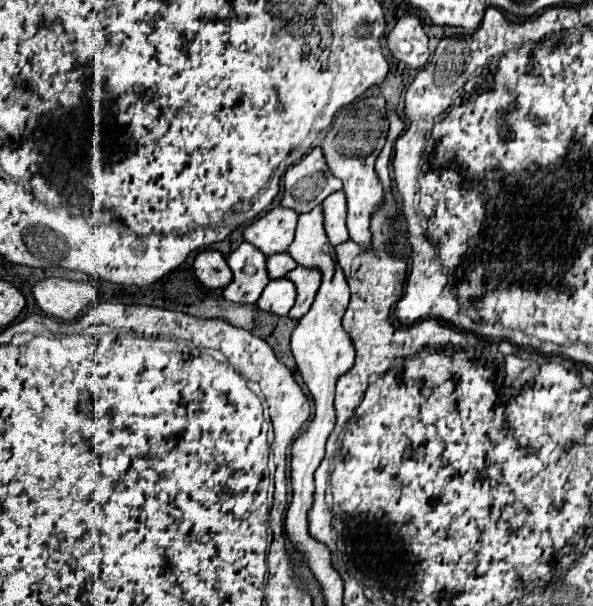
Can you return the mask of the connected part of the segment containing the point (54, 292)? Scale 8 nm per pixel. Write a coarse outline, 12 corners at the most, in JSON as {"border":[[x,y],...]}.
{"border":[[45,278],[33,286],[43,312],[69,322],[93,302],[89,280]]}

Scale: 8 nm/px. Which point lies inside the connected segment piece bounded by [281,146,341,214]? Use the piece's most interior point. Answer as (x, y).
(308, 183)

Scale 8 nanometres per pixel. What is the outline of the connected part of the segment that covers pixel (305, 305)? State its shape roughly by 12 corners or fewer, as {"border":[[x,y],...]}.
{"border":[[297,266],[287,278],[297,286],[289,312],[301,318],[313,304],[321,272]]}

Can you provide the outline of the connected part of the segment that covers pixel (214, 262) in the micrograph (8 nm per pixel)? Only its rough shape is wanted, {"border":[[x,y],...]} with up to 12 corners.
{"border":[[203,250],[195,276],[205,288],[225,288],[233,280],[225,256]]}

